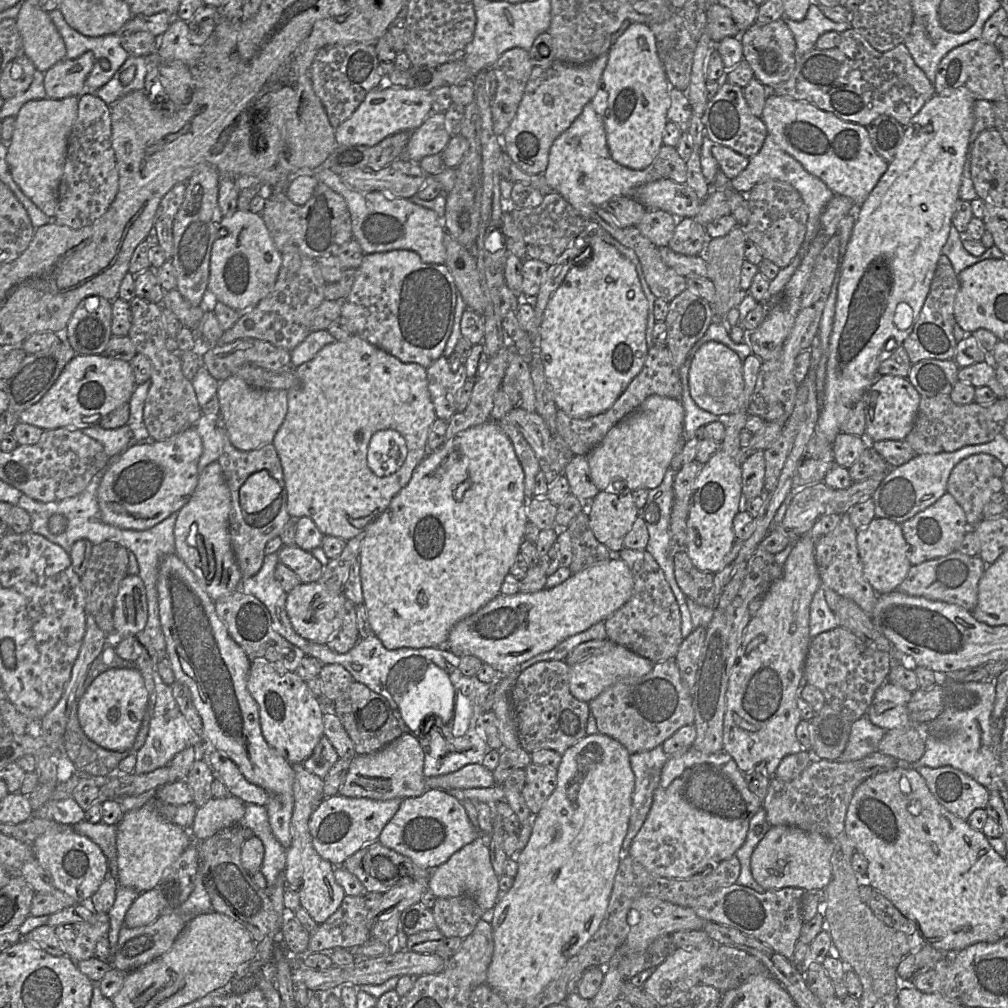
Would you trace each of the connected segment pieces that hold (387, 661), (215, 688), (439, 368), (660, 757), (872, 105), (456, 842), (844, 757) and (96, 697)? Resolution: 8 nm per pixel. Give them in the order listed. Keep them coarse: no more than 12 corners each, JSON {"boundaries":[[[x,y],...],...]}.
{"boundaries":[[[278,553],[240,584],[276,633],[385,697],[424,751],[425,778],[483,763],[492,683],[446,647],[347,653],[306,640],[287,615]],[[176,553],[157,580],[175,681],[224,752],[269,793],[291,845],[294,766],[262,735],[251,661]],[[441,355],[426,371],[436,417],[448,422],[467,381]],[[662,745],[630,755],[635,776],[622,857],[646,820],[669,756]],[[852,27],[769,93],[865,127],[936,93],[906,45]],[[403,799],[377,841],[435,869],[480,835],[462,802]],[[866,714],[853,721],[838,760],[851,762],[878,752],[886,731]],[[110,668],[81,697],[85,735],[134,744],[149,694],[137,669]]]}

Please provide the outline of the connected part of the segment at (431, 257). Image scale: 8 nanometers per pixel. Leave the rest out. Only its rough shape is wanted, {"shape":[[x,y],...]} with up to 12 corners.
{"shape":[[312,171],[345,199],[365,254],[415,251],[445,264],[446,230],[408,198],[360,192]]}

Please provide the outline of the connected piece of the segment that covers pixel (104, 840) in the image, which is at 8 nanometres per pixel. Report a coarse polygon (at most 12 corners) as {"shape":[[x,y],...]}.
{"shape":[[82,820],[74,831],[97,844],[117,880],[116,825]]}

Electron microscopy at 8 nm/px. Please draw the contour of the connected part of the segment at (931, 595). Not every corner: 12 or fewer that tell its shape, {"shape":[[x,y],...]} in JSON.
{"shape":[[954,551],[912,565],[897,590],[971,612],[986,565]]}

